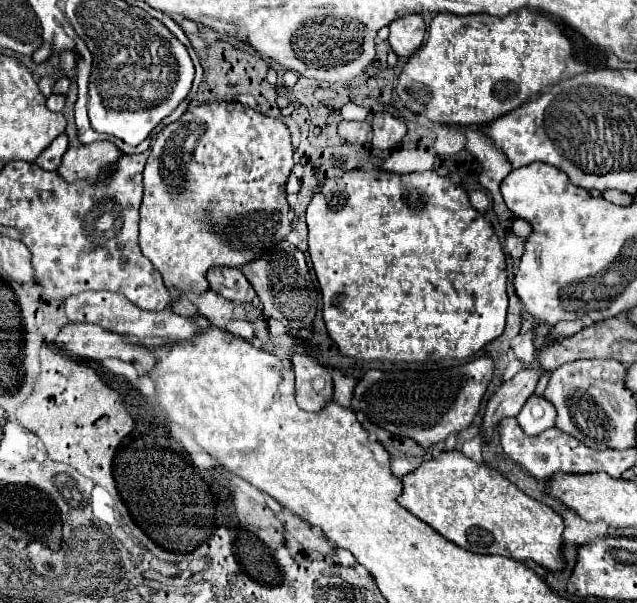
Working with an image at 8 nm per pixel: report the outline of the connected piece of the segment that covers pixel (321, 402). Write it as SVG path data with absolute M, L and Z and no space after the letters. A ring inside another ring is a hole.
M294 355L292 367L296 373L296 401L304 411L322 411L334 399L330 373L310 355Z

